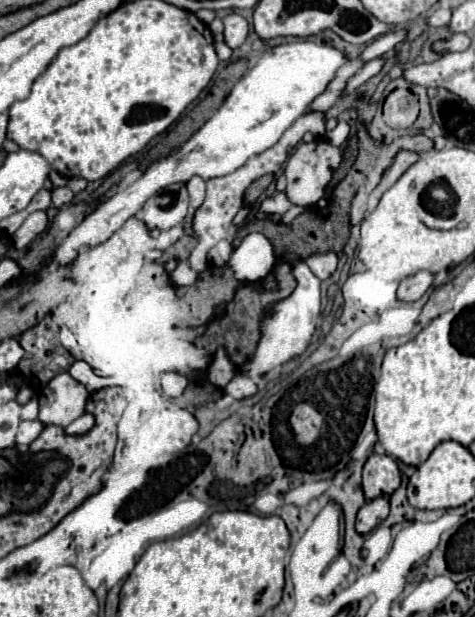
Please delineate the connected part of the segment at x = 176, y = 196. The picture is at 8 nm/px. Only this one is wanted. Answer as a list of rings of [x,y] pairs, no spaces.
[[[174,183],[162,193],[152,195],[142,209],[142,221],[148,229],[170,229],[184,221],[188,213],[188,193],[184,183]]]

